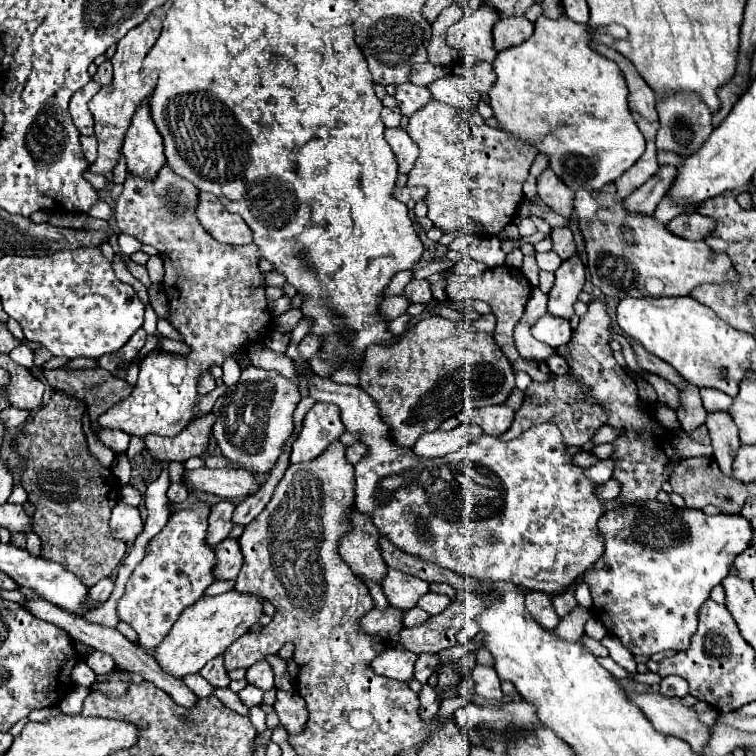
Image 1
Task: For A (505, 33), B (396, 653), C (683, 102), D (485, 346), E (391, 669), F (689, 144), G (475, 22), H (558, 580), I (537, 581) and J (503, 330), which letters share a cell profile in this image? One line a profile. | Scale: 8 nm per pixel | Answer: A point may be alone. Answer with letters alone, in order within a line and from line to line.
A
B E
C F
D
G
H I
J

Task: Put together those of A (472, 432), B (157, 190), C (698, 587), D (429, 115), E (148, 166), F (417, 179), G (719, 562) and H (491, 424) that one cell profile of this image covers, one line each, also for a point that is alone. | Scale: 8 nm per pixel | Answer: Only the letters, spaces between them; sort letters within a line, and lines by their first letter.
A
B
C G
D F
E
H

